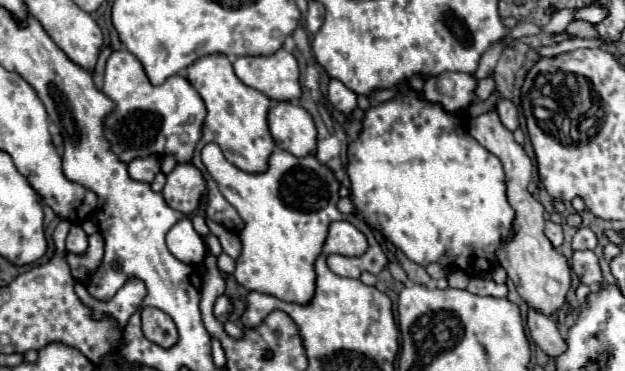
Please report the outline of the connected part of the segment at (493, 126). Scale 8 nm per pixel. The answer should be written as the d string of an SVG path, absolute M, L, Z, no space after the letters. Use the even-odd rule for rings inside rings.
M495 110L473 118L469 124L469 132L483 148L487 148L491 154L495 154L501 160L507 176L509 204L515 210L515 222L513 222L515 236L497 250L497 262L507 270L507 276L513 280L519 296L527 302L527 306L545 316L551 316L559 312L567 302L567 292L571 288L571 270L567 258L543 234L545 208L527 190L533 178L533 164L525 154L525 150L513 140L513 132L509 132L501 124L501 120L497 120Z

